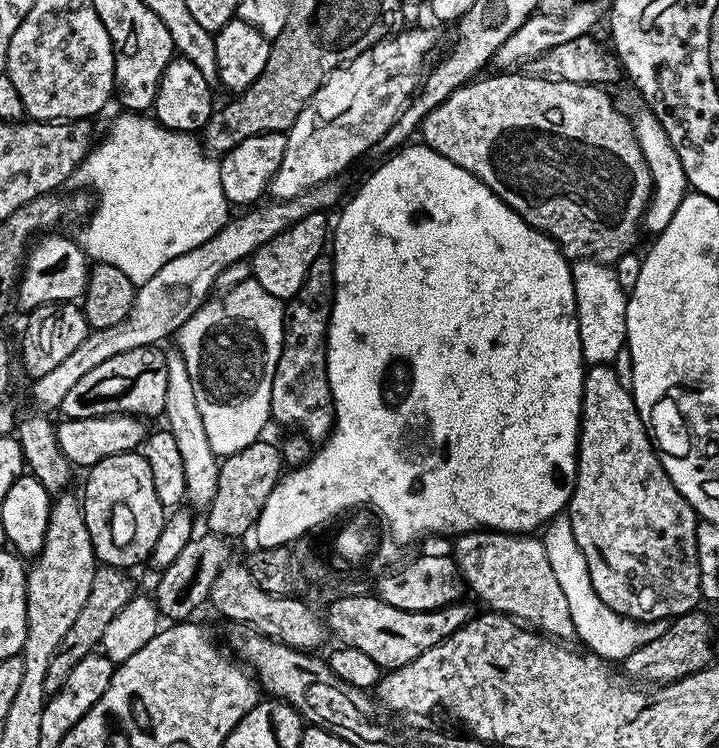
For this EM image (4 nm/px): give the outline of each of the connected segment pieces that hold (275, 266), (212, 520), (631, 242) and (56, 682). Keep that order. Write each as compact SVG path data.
M315 212L299 220L297 224L290 225L270 242L259 245L250 257L251 279L256 280L262 290L274 294L282 302L287 302L294 294L298 294L298 286L302 286L302 278L306 278L306 270L310 270L310 262L314 262L314 258L325 251L326 241L330 236L328 218L323 212Z
M267 438L255 440L246 450L238 450L234 454L223 457L217 470L217 489L213 500L207 504L207 531L213 536L244 536L253 531L258 514L262 514L262 506L266 506L266 498L270 498L270 490L280 481L282 461L280 449Z
M504 70L496 74L500 76L481 75L463 84L461 88L456 88L442 103L434 106L430 114L424 116L423 143L438 154L442 154L442 158L450 158L454 166L462 166L462 170L474 174L474 178L478 178L498 199L506 202L506 206L510 206L510 210L514 210L531 228L548 235L560 247L560 253L568 257L569 261L593 260L599 264L615 265L616 260L622 258L622 254L633 251L637 247L636 231L641 231L644 210L648 206L648 197L652 195L652 174L648 171L648 163L644 161L644 155L640 144L636 141L636 134L629 117L627 120L616 109L615 102L604 93L607 91L599 84L579 84L516 71L520 70Z
M97 567L94 582L90 586L90 594L82 606L82 611L70 626L70 630L66 630L62 642L58 642L54 658L50 658L50 666L46 670L46 693L60 692L66 678L70 678L70 670L74 670L74 666L78 666L82 658L100 648L102 634L106 634L106 626L110 626L114 614L118 614L118 610L122 610L122 606L126 606L126 602L130 602L134 595L132 580L128 576L131 575L127 571L118 568Z

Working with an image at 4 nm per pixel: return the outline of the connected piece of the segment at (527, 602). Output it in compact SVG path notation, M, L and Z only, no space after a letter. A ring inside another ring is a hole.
M481 530L463 533L453 543L452 557L465 585L486 604L487 609L509 615L533 631L562 642L575 637L566 594L550 567L541 539L530 534Z

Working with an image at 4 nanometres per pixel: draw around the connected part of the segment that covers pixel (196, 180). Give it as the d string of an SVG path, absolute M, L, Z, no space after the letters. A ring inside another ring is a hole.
M120 114L116 121L108 128L108 133L104 136L104 141L97 143L89 152L87 158L76 167L74 177L75 183L85 184L86 187L92 188L91 195L94 197L94 207L87 217L86 223L83 225L84 233L78 236L78 243L85 256L92 262L103 262L110 266L118 266L118 270L122 270L122 274L126 274L126 278L135 281L138 274L136 273L136 256L152 256L156 252L156 244L184 244L180 246L195 246L197 244L205 244L205 242L216 235L230 219L230 205L226 194L222 190L222 174L220 173L220 160L215 155L209 154L203 143L193 133L175 132L169 128L163 128L156 123L155 119L149 118L144 114ZM147 224L156 224L156 229L149 234L144 227Z

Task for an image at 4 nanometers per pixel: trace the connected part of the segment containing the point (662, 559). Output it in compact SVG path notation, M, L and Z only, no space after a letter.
M594 364L584 373L580 434L576 438L576 479L572 481L572 497L568 500L566 515L574 530L574 542L578 542L582 558L586 558L586 570L590 570L590 582L598 598L619 616L664 620L685 616L699 605L696 603L701 603L697 514L672 485L660 464L631 391L618 382L612 364Z

